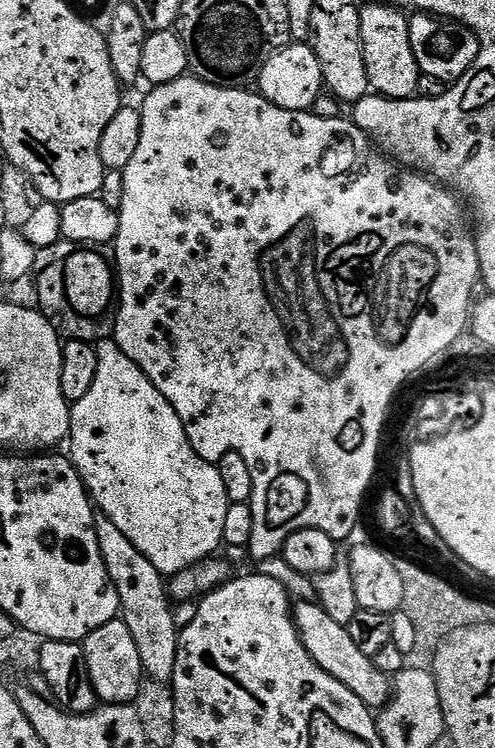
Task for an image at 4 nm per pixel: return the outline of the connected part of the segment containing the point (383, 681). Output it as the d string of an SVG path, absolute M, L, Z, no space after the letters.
M299 601L292 609L292 619L296 621L300 640L306 646L310 658L314 658L314 662L318 662L318 666L322 666L326 674L338 678L338 682L342 682L346 690L358 694L358 698L362 698L366 707L373 710L383 709L388 702L393 681L389 673L378 670L373 657L358 650L354 638L350 638L348 625L339 624L334 618L330 618L330 614L319 602L310 601Z

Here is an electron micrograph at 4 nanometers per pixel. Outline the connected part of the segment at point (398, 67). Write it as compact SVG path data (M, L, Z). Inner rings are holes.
M391 3L364 4L360 9L360 37L369 89L385 100L411 100L416 96L420 67L410 50L409 17Z

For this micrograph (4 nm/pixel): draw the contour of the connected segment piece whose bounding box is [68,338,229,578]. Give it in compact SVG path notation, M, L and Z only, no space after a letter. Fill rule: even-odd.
M115 339L99 341L95 350L98 374L94 374L90 391L70 408L68 454L95 507L110 518L165 578L171 578L215 557L222 548L222 525L226 523L229 505L226 486L219 467L196 453L197 445L186 434L182 418L174 414L174 406L166 402L150 378L116 345Z

